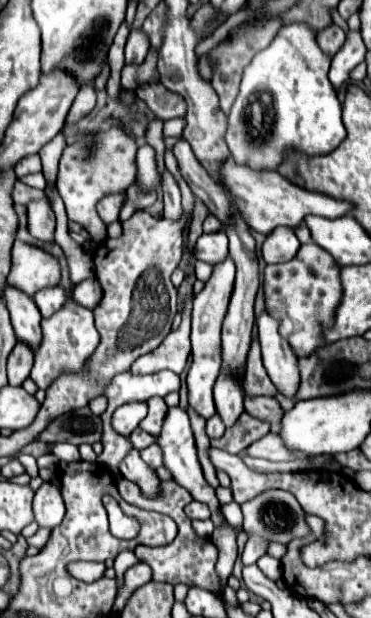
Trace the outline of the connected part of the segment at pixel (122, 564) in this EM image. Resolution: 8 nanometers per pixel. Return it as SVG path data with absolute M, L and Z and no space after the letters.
M125 549L125 551L121 551L117 557L115 557L115 571L117 571L117 587L121 589L123 587L123 575L125 575L125 571L131 567L131 565L135 565L135 563L139 563L139 559L135 559L135 553L133 551L129 551L129 549Z

